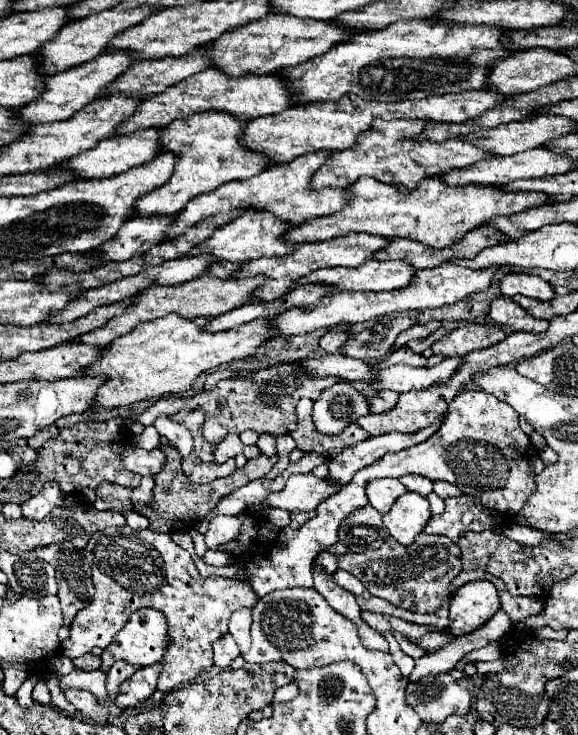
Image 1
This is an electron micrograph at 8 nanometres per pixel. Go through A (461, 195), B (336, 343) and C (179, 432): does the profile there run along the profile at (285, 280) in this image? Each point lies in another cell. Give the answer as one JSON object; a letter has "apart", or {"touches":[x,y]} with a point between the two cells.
{"A":{"touches":[345,235]},"B":"apart","C":"apart"}

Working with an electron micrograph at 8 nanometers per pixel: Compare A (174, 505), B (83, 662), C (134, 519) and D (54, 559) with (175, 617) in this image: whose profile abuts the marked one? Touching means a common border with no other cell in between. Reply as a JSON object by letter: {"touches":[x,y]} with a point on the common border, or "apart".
{"A":{"touches":[159,531]},"B":{"touches":[82,654]},"C":{"touches":[136,529]},"D":{"touches":[92,583]}}

